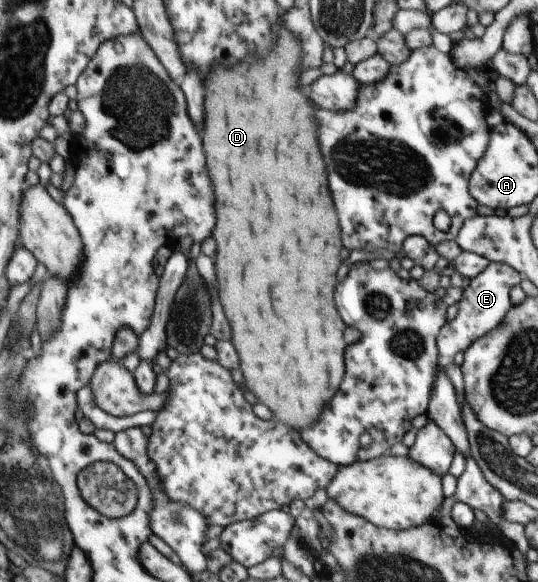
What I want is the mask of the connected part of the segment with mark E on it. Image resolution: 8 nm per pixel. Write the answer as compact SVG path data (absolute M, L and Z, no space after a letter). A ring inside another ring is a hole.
M489 263L485 270L470 279L469 285L463 289L462 297L457 303L456 316L441 327L439 337L436 339L441 356L453 357L457 352L467 350L481 336L497 328L511 308L507 292L519 280L521 276L517 274L516 269L505 263Z

